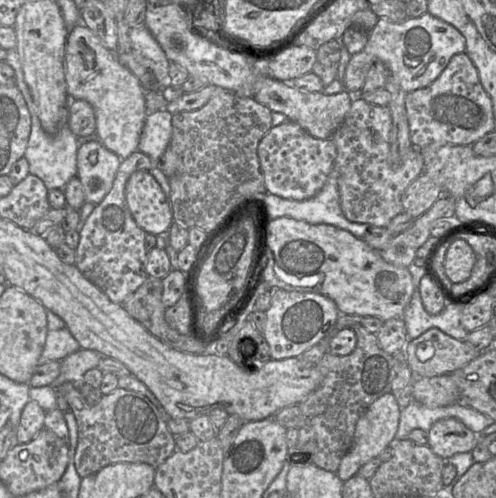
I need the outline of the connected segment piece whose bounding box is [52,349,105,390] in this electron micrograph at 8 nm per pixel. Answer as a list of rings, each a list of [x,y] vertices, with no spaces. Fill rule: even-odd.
[[[79,349],[69,354],[61,361],[60,374],[52,386],[56,390],[56,387],[65,382],[73,382],[75,379],[83,378],[85,372],[98,366],[102,356],[105,355],[88,349]]]

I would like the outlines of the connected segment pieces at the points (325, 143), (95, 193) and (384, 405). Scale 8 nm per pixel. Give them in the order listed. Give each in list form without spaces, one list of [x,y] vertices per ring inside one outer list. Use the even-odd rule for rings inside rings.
[[[290,120],[273,126],[259,142],[257,152],[267,192],[297,201],[309,199],[321,190],[337,156],[332,138],[315,138]]]
[[[99,140],[79,145],[77,149],[77,177],[81,181],[85,201],[99,204],[111,190],[122,159]]]
[[[389,392],[376,399],[359,418],[350,450],[343,457],[338,468],[337,475],[343,481],[347,481],[356,475],[359,469],[372,460],[379,457],[381,452],[391,443],[395,443],[395,435],[399,426],[401,408],[394,395]]]

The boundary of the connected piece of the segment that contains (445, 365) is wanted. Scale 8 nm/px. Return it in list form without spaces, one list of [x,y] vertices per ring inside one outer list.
[[[433,327],[405,345],[406,359],[415,377],[449,374],[480,355],[472,344]]]

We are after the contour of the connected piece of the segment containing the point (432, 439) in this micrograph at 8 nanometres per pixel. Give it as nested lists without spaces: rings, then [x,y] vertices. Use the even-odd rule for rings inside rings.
[[[455,418],[440,419],[428,431],[427,445],[443,459],[472,452],[476,444],[477,434]]]

